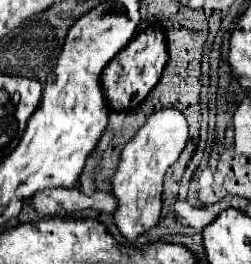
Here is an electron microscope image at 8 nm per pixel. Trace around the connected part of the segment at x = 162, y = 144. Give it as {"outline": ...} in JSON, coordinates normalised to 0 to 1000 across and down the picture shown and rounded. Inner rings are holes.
{"outline":[[[629,417],[590,439],[582,470],[510,530],[478,583],[462,652],[438,674],[438,712],[462,750],[462,795],[446,811],[470,879],[534,917],[558,886],[590,879],[637,841],[645,818],[645,674],[661,644],[709,606],[749,538],[749,470],[709,417]]]}

